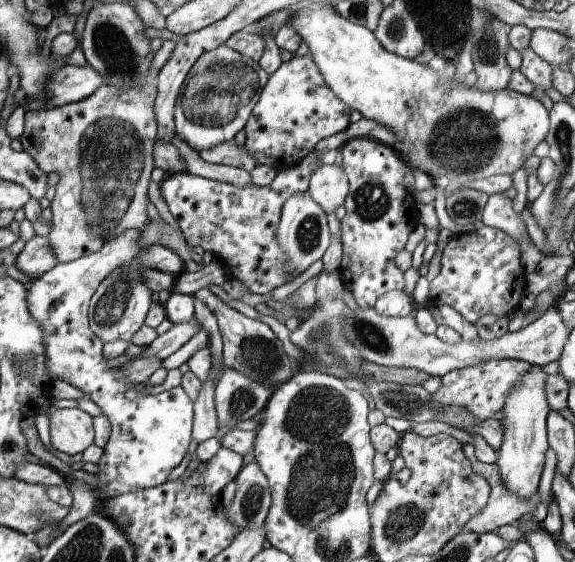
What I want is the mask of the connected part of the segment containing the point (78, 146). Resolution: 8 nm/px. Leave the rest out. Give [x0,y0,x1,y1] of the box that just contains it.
[19,40,176,263]

